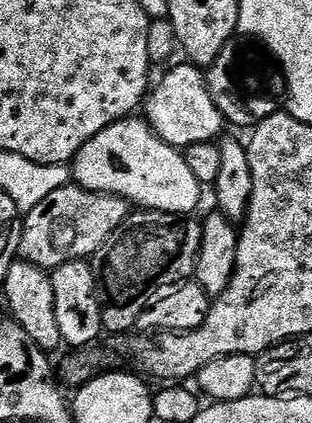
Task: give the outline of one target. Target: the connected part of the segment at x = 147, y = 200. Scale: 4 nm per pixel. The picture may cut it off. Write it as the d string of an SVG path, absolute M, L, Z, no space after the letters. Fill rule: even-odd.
M127 117L119 123L113 123L108 129L96 133L92 141L88 141L78 150L72 161L72 179L85 191L99 191L101 195L115 195L126 200L138 209L163 211L169 215L193 216L198 202L202 199L203 184L196 181L192 169L188 169L185 154L179 148L168 145L150 124L142 117Z

